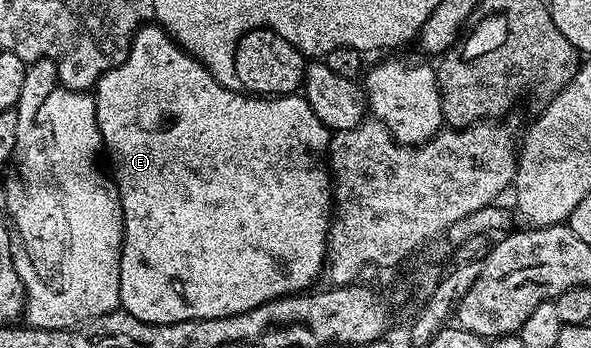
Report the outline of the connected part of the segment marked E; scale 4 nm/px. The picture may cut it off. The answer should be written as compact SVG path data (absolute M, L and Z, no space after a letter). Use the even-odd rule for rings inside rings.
M146 25L137 30L137 35L133 38L133 44L131 44L129 52L127 53L127 61L123 61L123 65L119 65L115 69L103 73L103 77L97 82L93 100L95 101L95 113L97 114L99 129L101 130L101 141L104 150L107 152L107 163L108 159L110 163L108 163L108 166L111 168L111 178L113 182L117 184L119 201L123 209L125 236L123 237L123 245L121 246L119 293L121 294L120 306L127 313L131 313L131 317L139 317L139 321L147 321L148 323L178 323L179 321L191 321L192 319L231 317L235 313L247 313L251 309L255 309L267 301L280 299L283 295L295 295L308 292L310 288L314 286L313 278L315 278L320 271L322 274L323 268L327 263L327 244L329 241L329 224L331 222L330 215L334 202L330 176L327 174L324 166L321 166L322 168L317 167L317 162L319 162L320 159L322 162L323 152L327 147L327 128L321 124L319 117L315 117L315 113L306 99L297 93L282 95L280 97L254 97L252 94L242 93L240 90L219 85L219 81L215 81L215 77L211 77L211 73L207 73L205 66L193 55L188 55L188 53L165 32L164 27L160 25Z

